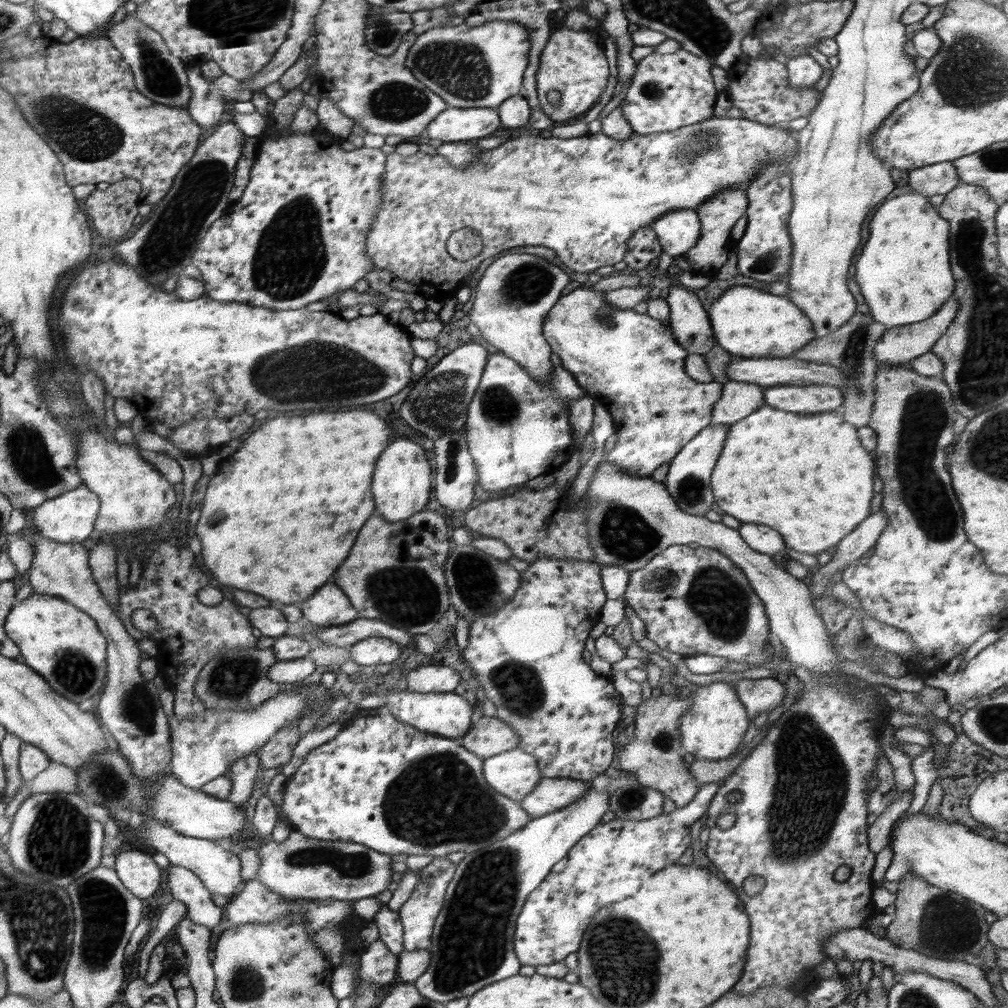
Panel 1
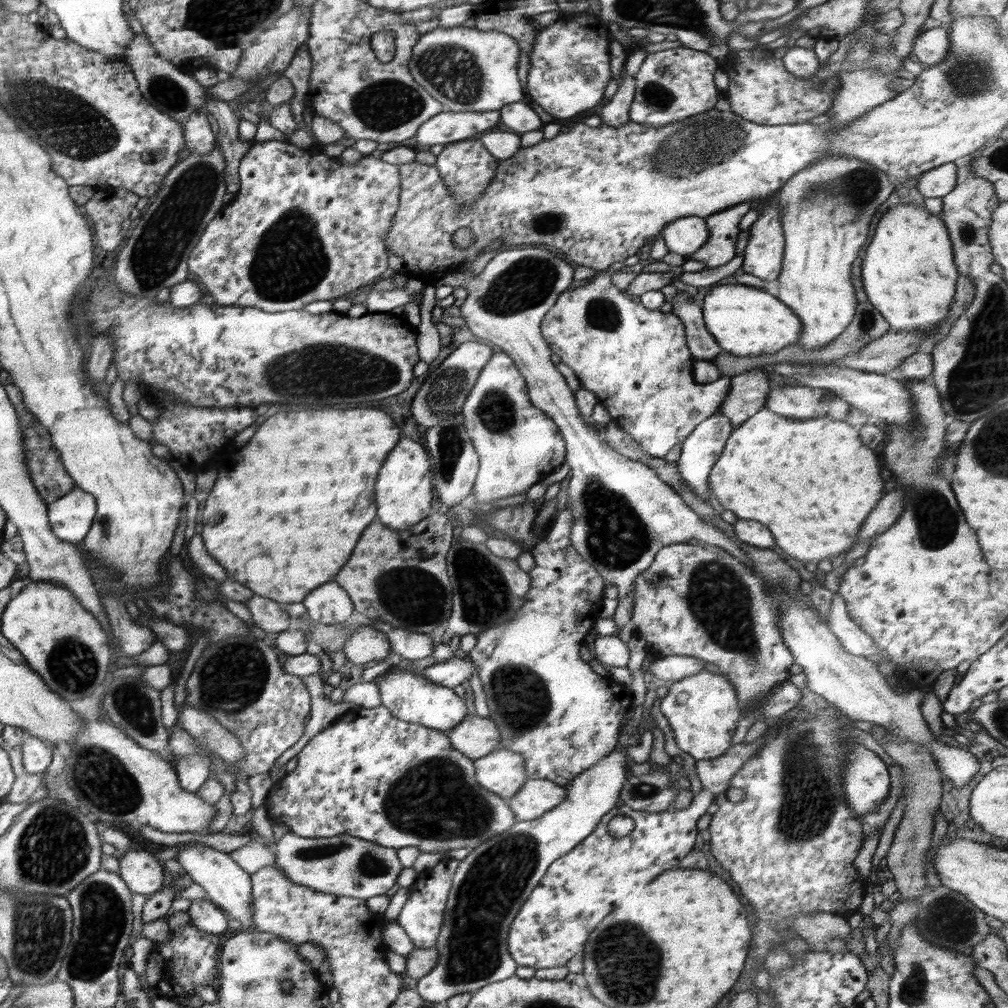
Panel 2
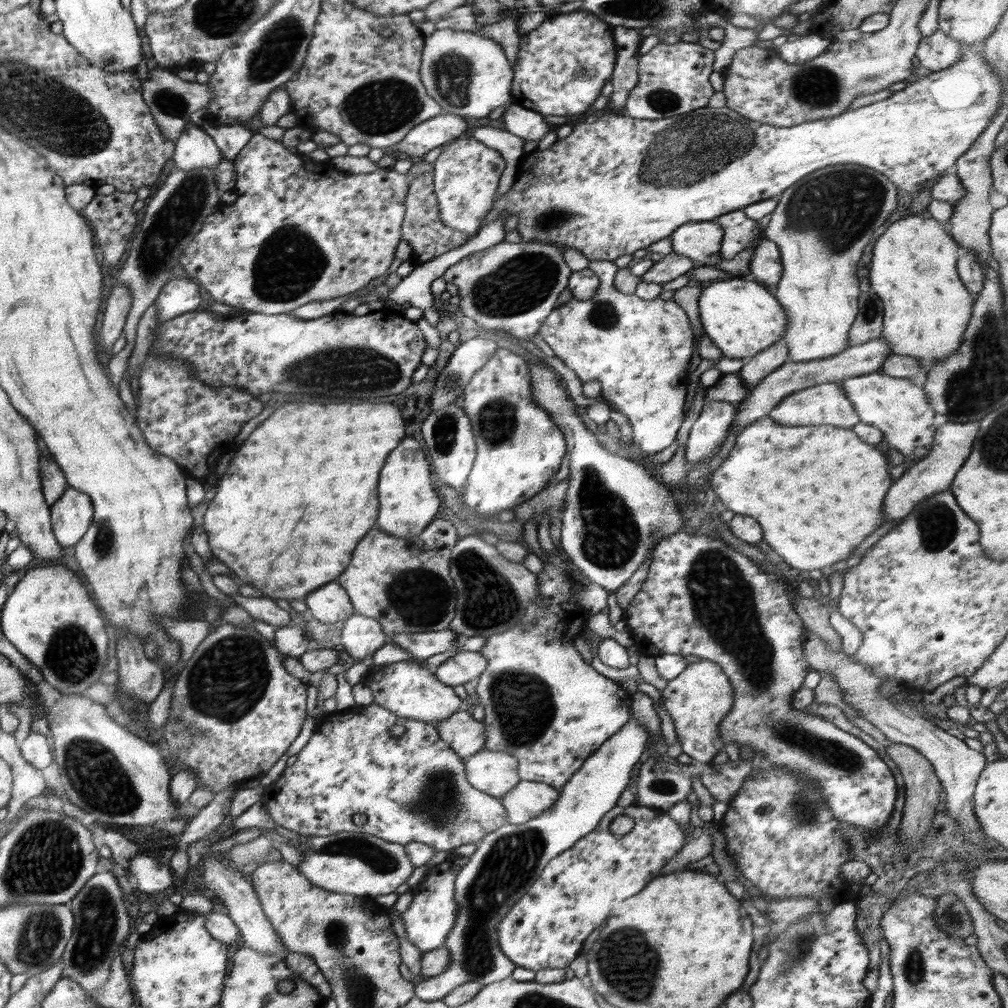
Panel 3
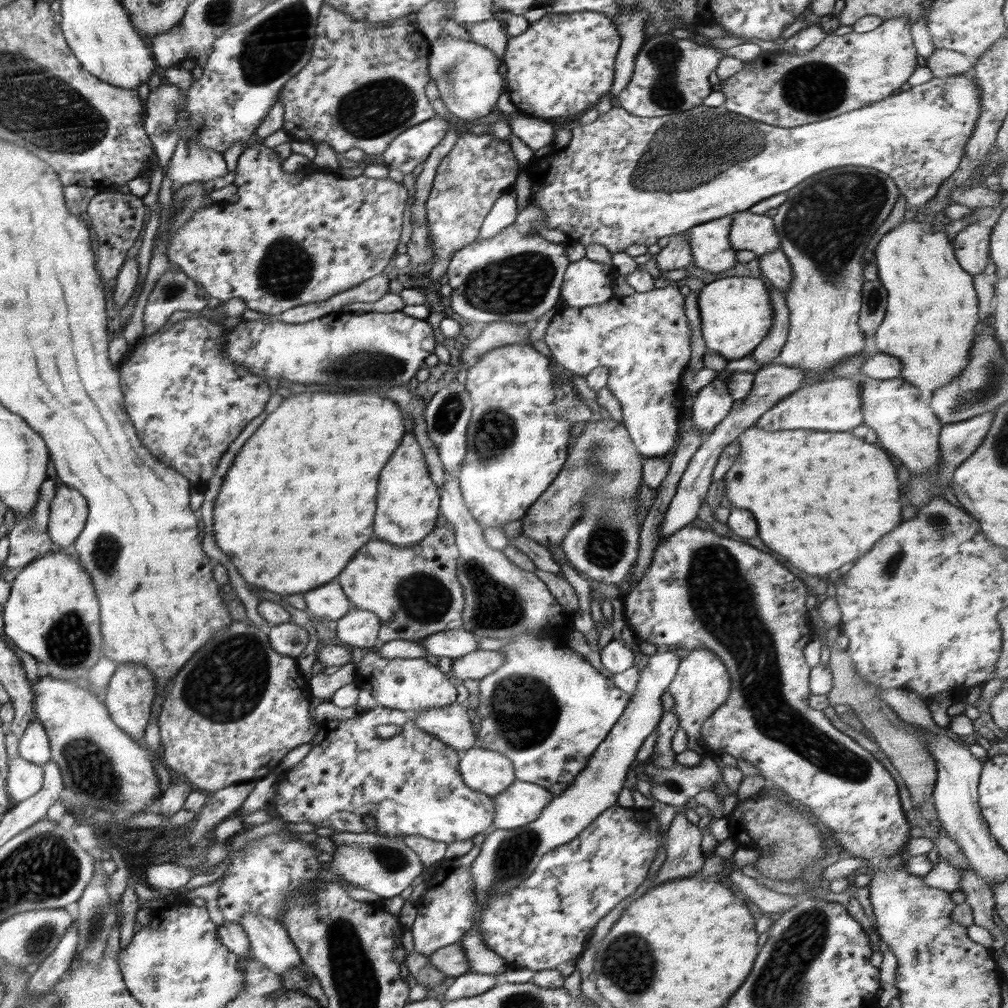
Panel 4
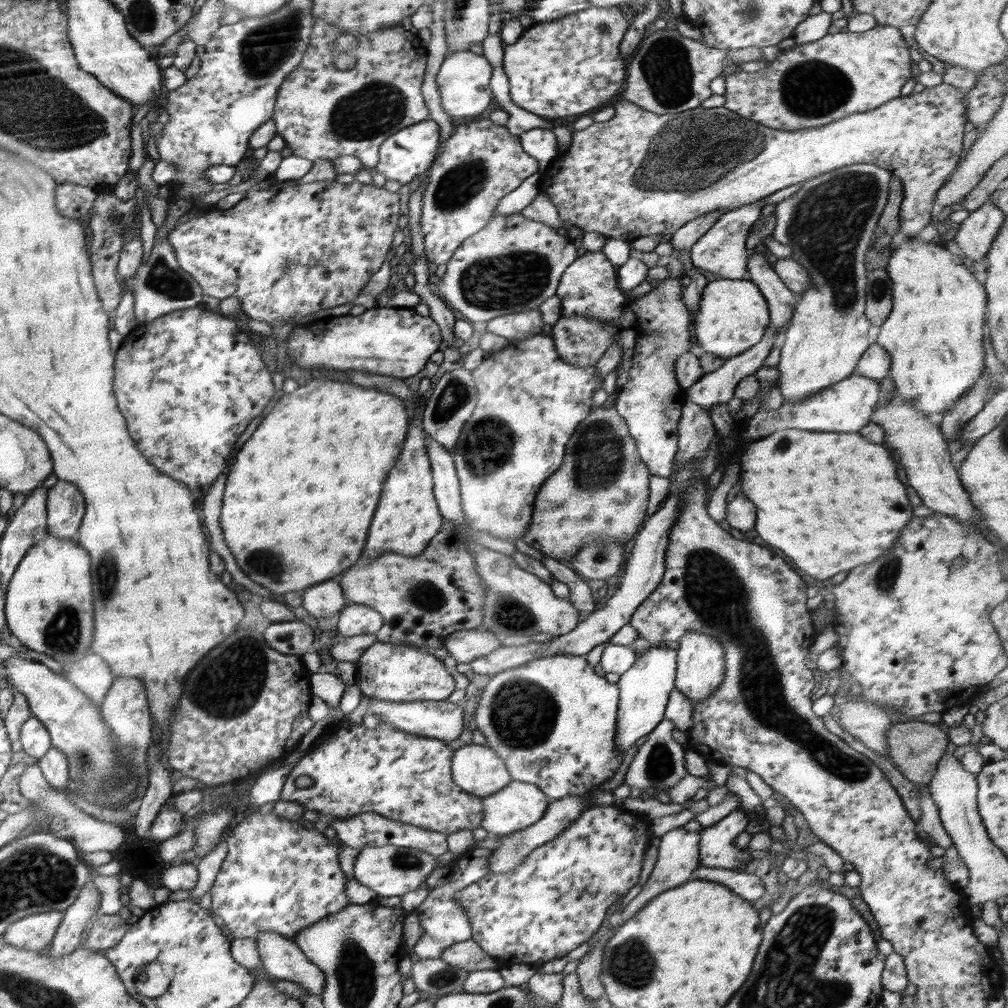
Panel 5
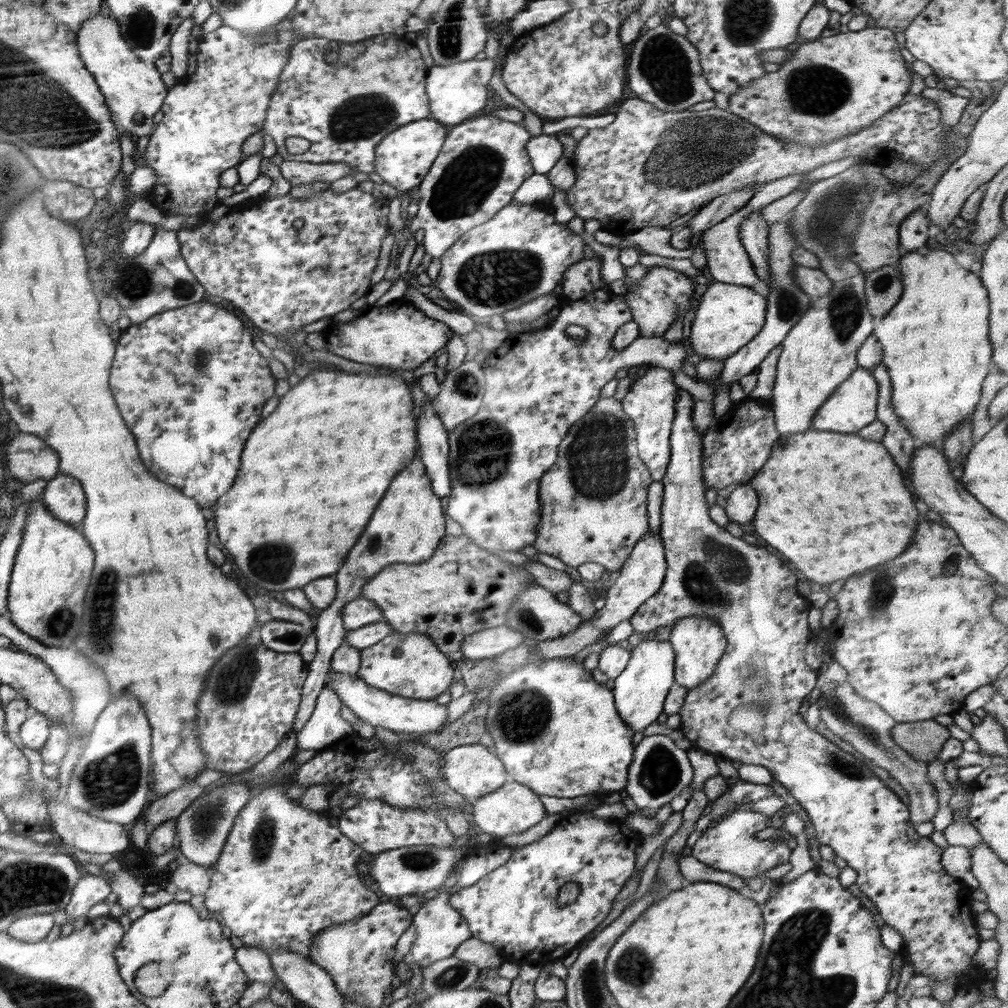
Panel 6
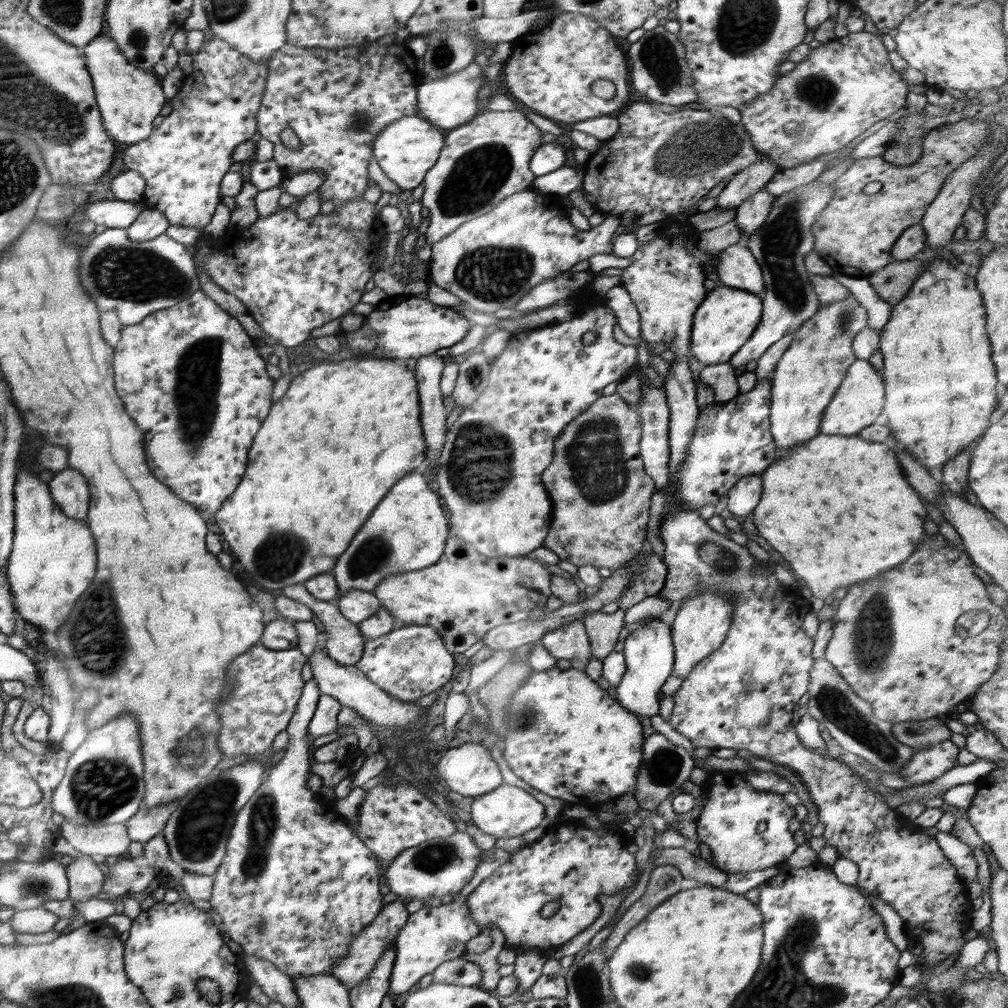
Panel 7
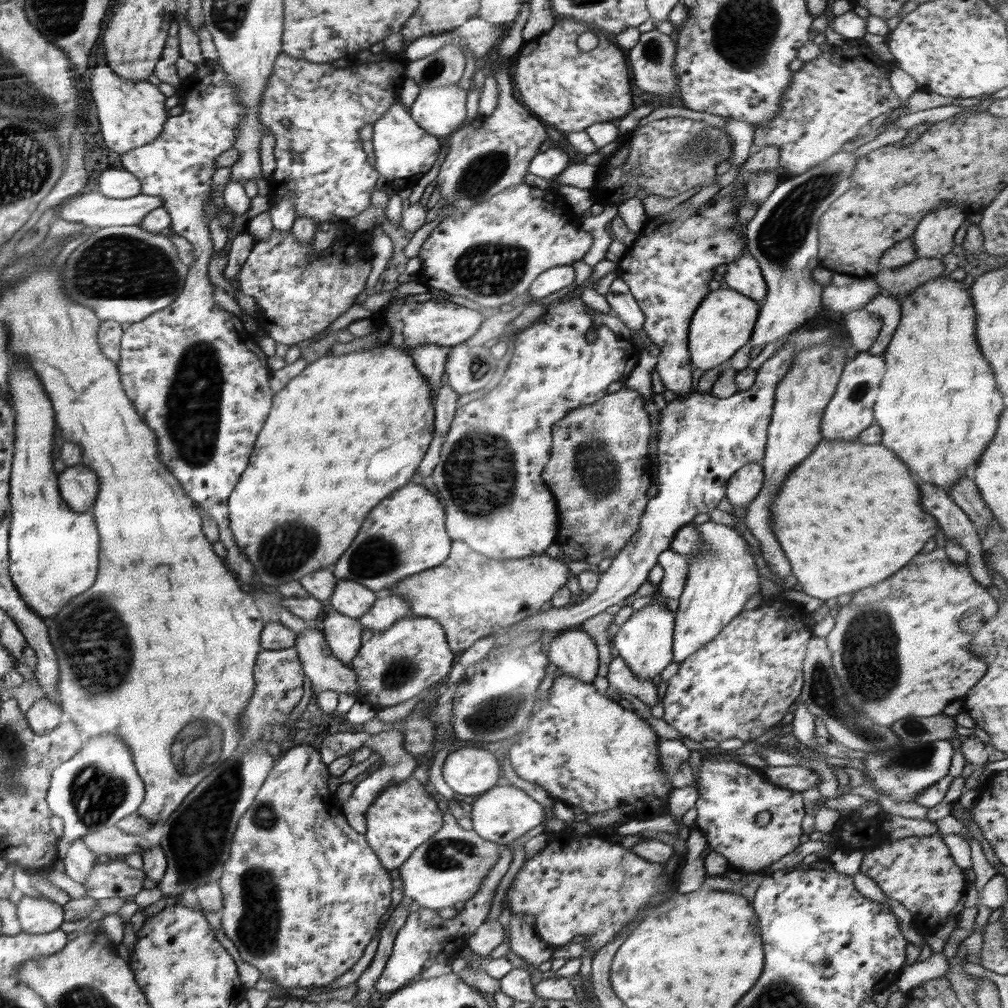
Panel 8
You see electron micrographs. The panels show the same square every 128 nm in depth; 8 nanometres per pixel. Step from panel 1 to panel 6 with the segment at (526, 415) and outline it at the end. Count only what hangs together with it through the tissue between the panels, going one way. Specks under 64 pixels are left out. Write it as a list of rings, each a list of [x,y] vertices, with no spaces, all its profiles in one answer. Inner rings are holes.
[[[596,254],[594,258],[582,258],[580,262],[576,262],[574,266],[570,266],[566,272],[564,272],[564,279],[562,282],[562,308],[558,317],[550,322],[546,327],[541,330],[526,330],[510,336],[504,341],[496,350],[493,350],[485,358],[482,364],[482,371],[484,371],[485,380],[485,394],[481,400],[481,406],[478,409],[477,414],[474,414],[472,418],[466,419],[464,422],[456,425],[449,434],[449,455],[448,462],[450,468],[451,477],[451,494],[444,503],[445,515],[456,521],[463,529],[463,533],[468,537],[475,546],[488,551],[489,553],[497,553],[498,551],[520,551],[527,546],[531,546],[538,536],[538,530],[541,526],[541,503],[539,500],[539,481],[542,475],[554,465],[556,457],[558,456],[558,445],[560,441],[564,439],[566,433],[570,430],[570,427],[582,416],[584,416],[600,399],[600,389],[610,382],[622,368],[630,368],[639,365],[651,365],[658,366],[660,368],[668,369],[672,372],[682,371],[683,365],[689,361],[688,351],[684,348],[682,343],[668,342],[663,337],[658,338],[644,338],[638,337],[632,341],[630,345],[626,345],[626,348],[620,349],[620,351],[612,347],[612,338],[614,338],[615,332],[620,326],[626,324],[632,319],[632,312],[624,299],[624,296],[614,294],[609,290],[608,285],[604,285],[601,282],[602,274],[600,274],[600,267],[602,267],[602,257]],[[569,325],[582,326],[588,335],[586,339],[580,343],[580,341],[574,341],[566,335],[566,328]]]

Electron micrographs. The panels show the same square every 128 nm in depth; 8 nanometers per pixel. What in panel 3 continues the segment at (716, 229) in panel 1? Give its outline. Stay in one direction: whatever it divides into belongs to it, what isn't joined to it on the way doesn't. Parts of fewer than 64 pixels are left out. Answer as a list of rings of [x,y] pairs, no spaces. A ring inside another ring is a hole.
[[[744,209],[733,210],[714,219],[724,229],[718,260],[730,260],[741,250],[758,248],[764,240],[764,228],[746,216]]]

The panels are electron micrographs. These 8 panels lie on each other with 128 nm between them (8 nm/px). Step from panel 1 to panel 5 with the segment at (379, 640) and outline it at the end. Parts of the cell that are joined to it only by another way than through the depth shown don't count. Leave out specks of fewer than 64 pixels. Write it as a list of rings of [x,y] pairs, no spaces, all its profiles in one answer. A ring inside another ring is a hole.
[[[352,604],[338,613],[338,635],[352,636],[362,633],[377,633],[383,626],[381,614],[370,606]]]

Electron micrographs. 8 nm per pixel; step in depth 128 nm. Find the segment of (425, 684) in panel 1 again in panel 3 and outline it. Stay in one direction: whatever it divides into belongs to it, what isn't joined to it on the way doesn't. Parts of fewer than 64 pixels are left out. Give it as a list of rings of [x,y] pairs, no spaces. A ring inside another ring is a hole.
[[[460,650],[438,666],[434,675],[440,682],[454,687],[474,678],[477,679],[486,670],[486,666],[488,666],[488,659],[480,651]]]

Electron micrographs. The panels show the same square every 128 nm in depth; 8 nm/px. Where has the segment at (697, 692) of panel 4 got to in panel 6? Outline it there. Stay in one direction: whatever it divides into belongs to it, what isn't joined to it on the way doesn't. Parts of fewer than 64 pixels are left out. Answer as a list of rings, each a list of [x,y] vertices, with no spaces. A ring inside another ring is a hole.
[[[704,616],[680,618],[673,625],[669,641],[676,653],[674,682],[687,689],[696,688],[708,677],[712,677],[712,673],[714,673],[714,669],[716,669],[716,665],[727,647],[726,635],[724,635],[719,622]]]

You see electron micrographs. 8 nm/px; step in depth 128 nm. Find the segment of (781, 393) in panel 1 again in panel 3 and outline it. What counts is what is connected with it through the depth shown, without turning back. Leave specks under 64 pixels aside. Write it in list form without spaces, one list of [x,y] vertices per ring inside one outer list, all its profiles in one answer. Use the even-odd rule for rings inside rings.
[[[835,382],[814,385],[789,394],[778,402],[767,416],[784,426],[814,426],[818,424],[851,429],[859,421],[858,413],[844,393],[844,387]]]

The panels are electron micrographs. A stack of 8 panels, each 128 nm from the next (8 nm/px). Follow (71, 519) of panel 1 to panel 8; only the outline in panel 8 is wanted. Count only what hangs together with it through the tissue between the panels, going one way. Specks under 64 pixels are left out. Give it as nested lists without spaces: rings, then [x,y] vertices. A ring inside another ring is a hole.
[[[78,463],[70,468],[61,468],[58,480],[61,498],[71,510],[82,514],[92,509],[101,490],[94,470]]]

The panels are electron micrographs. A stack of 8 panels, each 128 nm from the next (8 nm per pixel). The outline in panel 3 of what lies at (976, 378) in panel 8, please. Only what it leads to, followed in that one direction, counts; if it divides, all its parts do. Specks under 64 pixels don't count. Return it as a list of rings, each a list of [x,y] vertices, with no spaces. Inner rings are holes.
[[[918,214],[904,216],[893,222],[874,246],[874,258],[868,277],[870,287],[882,299],[884,324],[881,339],[890,344],[894,354],[916,358],[924,374],[962,346],[964,332],[972,318],[974,295],[962,284],[957,271],[960,253],[959,244],[945,232],[938,220]]]

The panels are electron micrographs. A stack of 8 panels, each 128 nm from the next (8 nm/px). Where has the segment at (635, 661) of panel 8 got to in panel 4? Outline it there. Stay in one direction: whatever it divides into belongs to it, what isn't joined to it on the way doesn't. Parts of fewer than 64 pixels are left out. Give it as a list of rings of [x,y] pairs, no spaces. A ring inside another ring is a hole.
[[[657,651],[650,656],[646,667],[639,670],[640,677],[636,689],[630,695],[630,701],[624,713],[606,735],[604,742],[590,756],[588,765],[578,774],[574,784],[564,790],[560,796],[554,797],[542,810],[540,816],[529,825],[510,830],[492,830],[487,833],[476,860],[470,866],[470,875],[474,879],[476,905],[478,905],[474,912],[474,924],[460,938],[460,943],[464,945],[466,959],[471,966],[468,974],[490,974],[501,977],[508,969],[504,958],[492,952],[482,942],[482,936],[480,936],[480,913],[486,908],[488,895],[502,895],[518,887],[534,872],[544,853],[570,842],[600,813],[617,804],[618,794],[624,787],[627,774],[635,766],[639,748],[657,729],[660,718],[664,714],[662,694],[667,691],[670,682],[676,676],[680,661],[680,657],[673,651]]]

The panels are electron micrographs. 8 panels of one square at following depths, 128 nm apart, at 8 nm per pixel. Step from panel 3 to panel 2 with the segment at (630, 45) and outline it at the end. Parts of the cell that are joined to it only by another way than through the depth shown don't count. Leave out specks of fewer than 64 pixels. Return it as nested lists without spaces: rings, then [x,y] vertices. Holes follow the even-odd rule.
[[[623,70],[616,93],[602,108],[600,115],[602,123],[606,123],[610,127],[620,127],[620,125],[628,123],[630,121],[629,110],[634,100],[634,94],[635,78],[627,76],[626,71]]]

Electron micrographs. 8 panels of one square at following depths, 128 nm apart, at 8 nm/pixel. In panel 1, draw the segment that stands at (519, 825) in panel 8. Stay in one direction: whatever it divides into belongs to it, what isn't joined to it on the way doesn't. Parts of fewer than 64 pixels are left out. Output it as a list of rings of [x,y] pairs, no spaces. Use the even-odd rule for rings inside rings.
[[[543,778],[519,804],[532,819],[574,803],[586,793],[588,781],[570,778]]]

